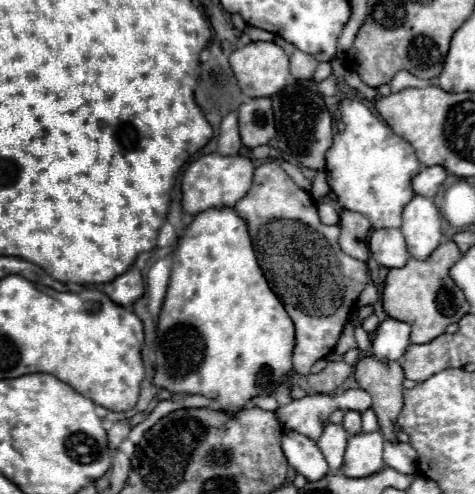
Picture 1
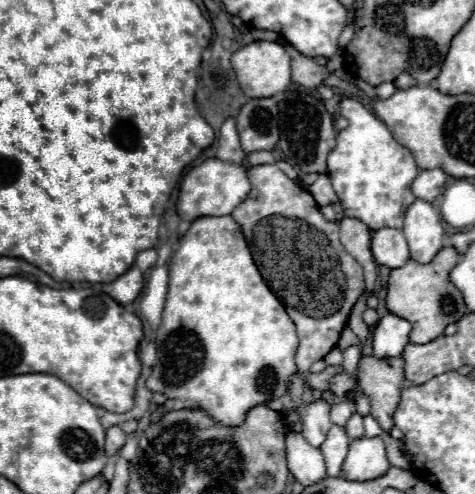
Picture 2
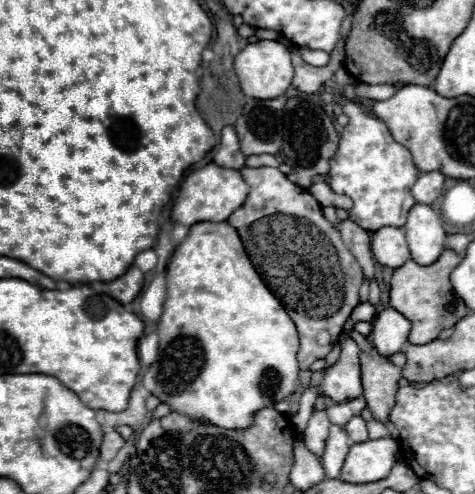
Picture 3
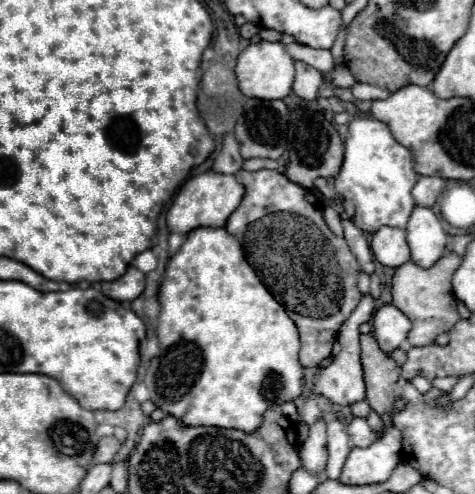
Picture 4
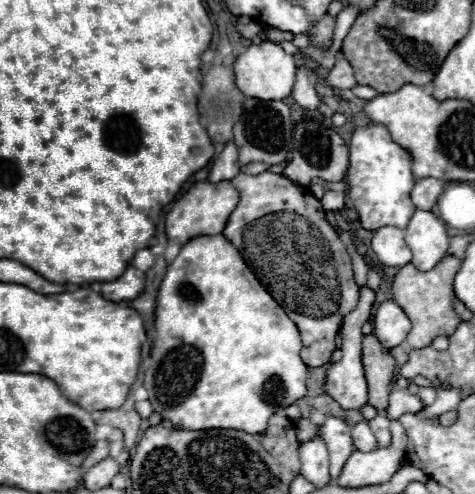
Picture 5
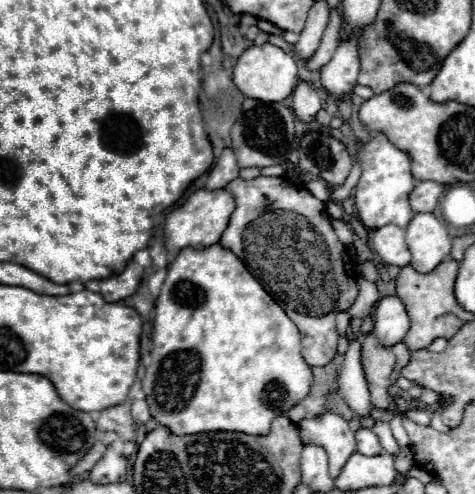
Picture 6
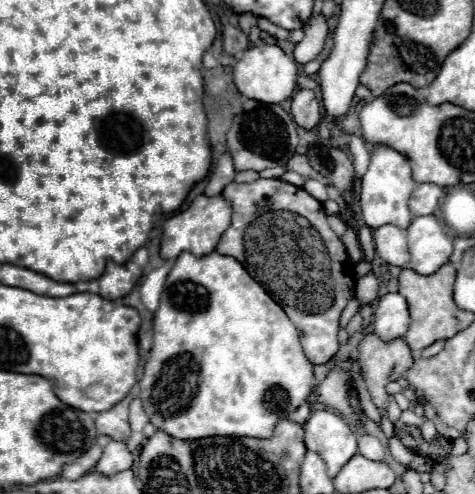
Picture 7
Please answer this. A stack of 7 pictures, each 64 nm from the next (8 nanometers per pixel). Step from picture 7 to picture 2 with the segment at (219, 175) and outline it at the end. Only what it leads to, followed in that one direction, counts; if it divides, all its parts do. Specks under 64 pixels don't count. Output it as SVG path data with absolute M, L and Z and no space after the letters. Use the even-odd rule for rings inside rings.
M234 118L224 120L224 124L222 124L222 128L220 128L218 152L216 152L216 156L218 156L220 160L236 162L236 164L242 164L242 160L244 160L244 150L240 148L240 138L238 138L238 130L236 130Z

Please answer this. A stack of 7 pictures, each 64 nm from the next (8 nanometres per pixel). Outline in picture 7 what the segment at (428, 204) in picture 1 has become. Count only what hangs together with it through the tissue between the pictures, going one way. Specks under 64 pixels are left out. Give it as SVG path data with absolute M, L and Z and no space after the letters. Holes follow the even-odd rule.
M416 216L408 226L408 246L410 246L410 262L408 268L418 274L434 274L442 264L448 262L452 254L452 238L442 230L440 222L434 216Z

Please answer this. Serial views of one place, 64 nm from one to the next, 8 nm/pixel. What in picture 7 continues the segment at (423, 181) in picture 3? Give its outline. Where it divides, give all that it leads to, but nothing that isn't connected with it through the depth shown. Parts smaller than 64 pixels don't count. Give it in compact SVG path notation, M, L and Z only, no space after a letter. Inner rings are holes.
M420 184L410 196L410 212L414 216L432 214L436 210L442 194L444 194L444 190L436 184Z

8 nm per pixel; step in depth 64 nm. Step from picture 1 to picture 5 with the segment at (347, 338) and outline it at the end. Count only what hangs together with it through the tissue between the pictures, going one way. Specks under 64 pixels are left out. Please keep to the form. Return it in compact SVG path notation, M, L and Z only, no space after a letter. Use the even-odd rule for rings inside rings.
M368 334L362 340L362 364L368 380L368 402L378 412L382 412L388 408L388 394L392 392L396 360L386 348L382 348L374 334Z

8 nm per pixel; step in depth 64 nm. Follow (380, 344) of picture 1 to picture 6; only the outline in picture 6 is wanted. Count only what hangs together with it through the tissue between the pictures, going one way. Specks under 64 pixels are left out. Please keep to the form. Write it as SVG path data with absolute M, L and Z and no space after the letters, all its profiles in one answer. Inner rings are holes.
M386 296L376 304L372 334L380 340L380 344L392 346L402 342L408 328L410 328L410 318L400 298Z

